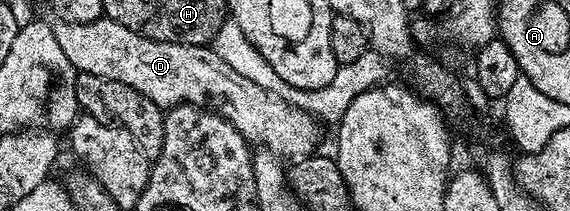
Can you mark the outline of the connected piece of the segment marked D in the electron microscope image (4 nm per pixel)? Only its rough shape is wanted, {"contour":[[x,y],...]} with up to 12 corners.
{"contour":[[107,18],[55,29],[77,73],[162,110],[211,105],[249,145],[308,156],[317,117],[211,47]]}

